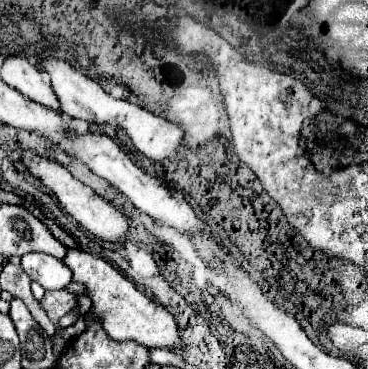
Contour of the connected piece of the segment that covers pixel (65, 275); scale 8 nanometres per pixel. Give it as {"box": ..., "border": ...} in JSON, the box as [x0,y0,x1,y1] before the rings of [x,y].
{"box":[21,253,73,289],"border":[[[27,253],[21,257],[23,271],[45,289],[65,289],[73,281],[69,267],[45,253]]]}

